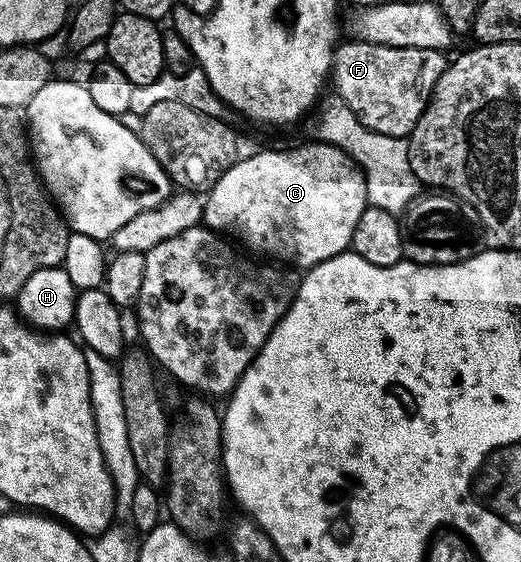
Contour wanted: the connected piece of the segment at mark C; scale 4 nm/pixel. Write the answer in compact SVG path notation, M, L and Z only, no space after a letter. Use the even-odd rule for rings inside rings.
M319 140L312 144L297 145L294 149L265 149L250 157L242 156L208 190L203 201L204 224L214 231L225 231L228 225L234 225L238 235L255 252L266 253L269 256L266 258L281 263L292 263L301 271L346 252L353 240L355 223L359 223L359 215L369 205L365 174L339 146Z

